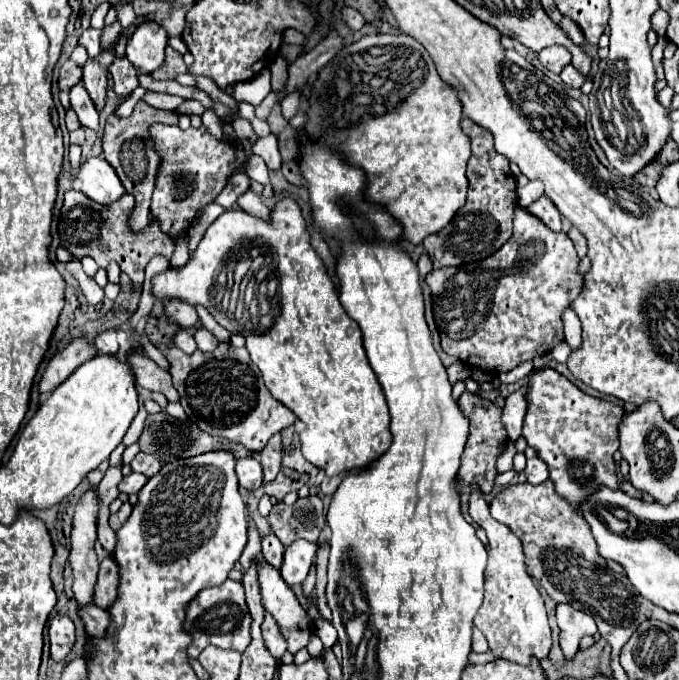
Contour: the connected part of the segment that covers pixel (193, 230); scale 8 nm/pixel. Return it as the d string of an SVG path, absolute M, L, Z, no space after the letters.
M210 203L210 205L206 205L206 207L196 215L196 219L192 221L190 231L188 231L188 249L190 249L190 253L196 251L200 239L204 237L206 229L210 227L210 223L212 223L214 219L218 219L224 211L226 211L226 209L224 209L222 205L218 205L218 203Z

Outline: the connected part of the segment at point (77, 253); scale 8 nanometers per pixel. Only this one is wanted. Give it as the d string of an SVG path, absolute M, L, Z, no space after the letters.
M66 191L62 211L58 217L58 235L60 235L62 247L72 257L92 257L100 261L100 267L106 267L110 261L116 261L120 269L132 279L132 289L140 291L148 261L154 255L170 257L174 251L174 243L168 239L168 235L160 231L160 227L156 227L156 223L150 223L140 233L132 233L126 227L132 207L134 207L132 195L124 195L122 199L110 205L98 205L98 203L92 203L92 199L88 199L86 195L80 195L78 191Z

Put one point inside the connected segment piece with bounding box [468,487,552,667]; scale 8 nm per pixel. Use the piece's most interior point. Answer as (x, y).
(513, 618)

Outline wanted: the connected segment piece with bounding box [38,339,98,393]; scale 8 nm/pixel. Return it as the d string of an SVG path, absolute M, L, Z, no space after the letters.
M74 339L70 341L62 351L56 351L52 359L48 361L42 379L40 379L40 393L50 393L54 391L64 379L68 379L84 361L92 359L98 355L98 349L94 343L86 339Z

